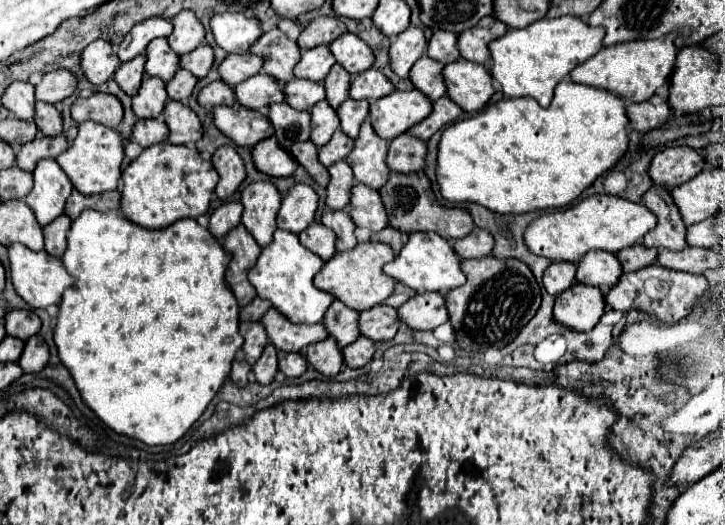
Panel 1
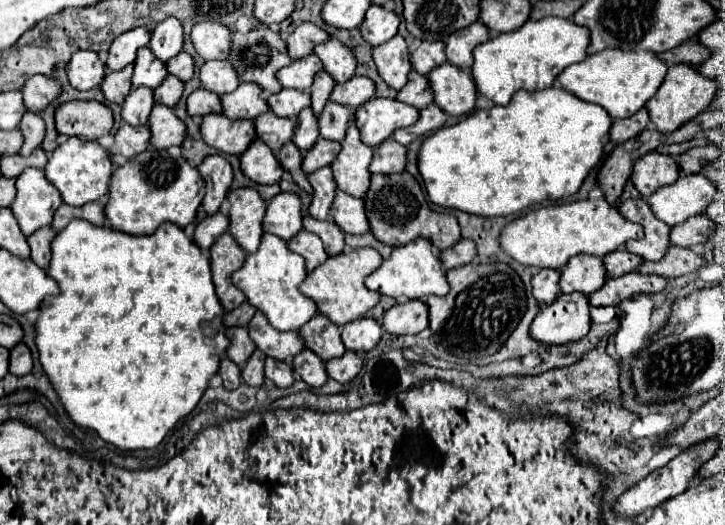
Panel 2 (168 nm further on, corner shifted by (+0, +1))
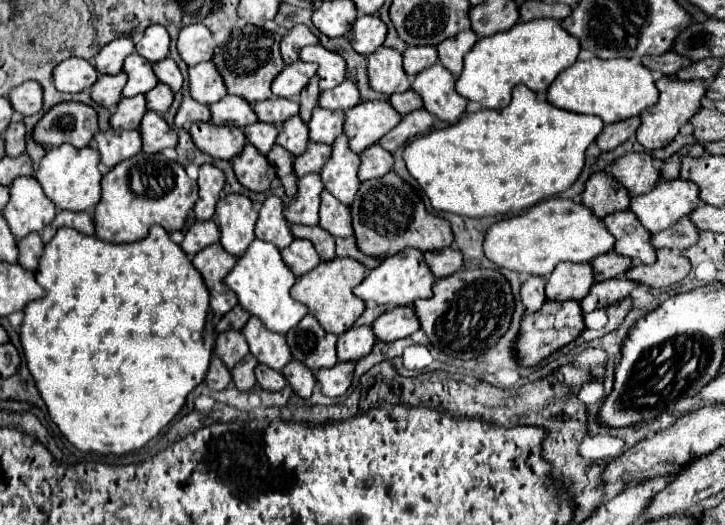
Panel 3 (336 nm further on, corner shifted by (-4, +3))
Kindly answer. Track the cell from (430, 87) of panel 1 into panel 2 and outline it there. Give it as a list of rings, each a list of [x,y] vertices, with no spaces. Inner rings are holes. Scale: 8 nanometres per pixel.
[[[411,72],[409,82],[401,92],[397,92],[397,100],[409,106],[415,106],[417,110],[429,106],[433,102],[433,94],[429,94],[429,82],[425,76]]]

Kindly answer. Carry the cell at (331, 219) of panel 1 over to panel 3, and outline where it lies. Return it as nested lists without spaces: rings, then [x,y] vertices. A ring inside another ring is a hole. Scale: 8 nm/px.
[[[293,224],[291,232],[295,238],[307,238],[315,244],[321,260],[333,260],[335,258],[335,238],[329,236],[329,232],[321,230],[319,226],[303,226],[303,224]]]

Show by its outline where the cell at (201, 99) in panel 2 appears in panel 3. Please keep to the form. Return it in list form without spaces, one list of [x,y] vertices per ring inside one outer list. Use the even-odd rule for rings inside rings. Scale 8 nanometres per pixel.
[[[185,96],[177,116],[175,116],[175,124],[177,126],[187,126],[193,122],[207,122],[211,120],[209,116],[209,106],[207,104],[197,104],[197,100],[193,100],[191,96]]]

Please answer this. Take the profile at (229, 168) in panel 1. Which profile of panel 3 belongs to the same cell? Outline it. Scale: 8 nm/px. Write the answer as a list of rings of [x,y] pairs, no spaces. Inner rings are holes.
[[[203,164],[199,168],[199,200],[195,204],[195,214],[199,220],[211,220],[221,190],[225,186],[225,174],[213,164]]]

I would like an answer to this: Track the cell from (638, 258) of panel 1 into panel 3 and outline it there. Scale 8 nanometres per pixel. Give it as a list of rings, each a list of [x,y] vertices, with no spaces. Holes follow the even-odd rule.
[[[611,250],[607,254],[597,256],[591,264],[593,264],[593,270],[595,270],[595,280],[603,282],[603,280],[625,274],[633,266],[633,260],[629,260],[627,256],[617,256],[617,252]]]

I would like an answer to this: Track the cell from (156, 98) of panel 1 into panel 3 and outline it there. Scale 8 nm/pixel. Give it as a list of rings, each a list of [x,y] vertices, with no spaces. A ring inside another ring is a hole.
[[[137,94],[133,98],[123,98],[117,104],[117,112],[111,116],[113,128],[123,128],[123,130],[137,130],[141,124],[141,116],[145,116],[147,104],[145,96]]]

